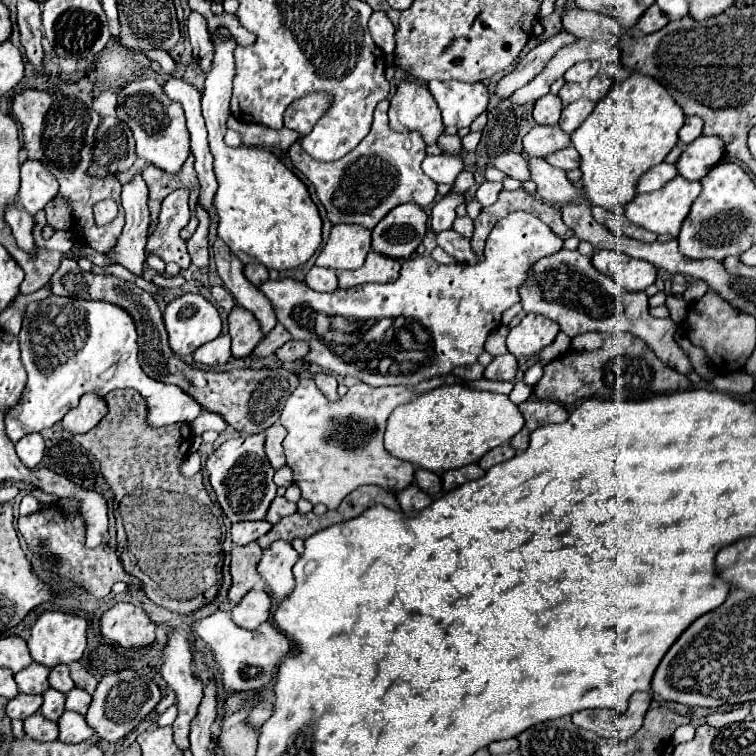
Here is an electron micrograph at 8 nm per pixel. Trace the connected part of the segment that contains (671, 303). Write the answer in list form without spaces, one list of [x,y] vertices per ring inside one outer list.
[[[669,294],[665,306],[669,308],[669,312],[671,312],[671,320],[673,320],[675,324],[679,324],[679,322],[685,318],[685,314],[687,314],[687,302],[685,302],[681,296]]]

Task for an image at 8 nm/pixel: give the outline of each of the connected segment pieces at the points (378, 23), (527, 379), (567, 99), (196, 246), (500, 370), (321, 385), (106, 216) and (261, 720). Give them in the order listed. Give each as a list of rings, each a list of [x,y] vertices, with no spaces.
[[[373,12],[371,20],[369,20],[369,30],[371,30],[371,36],[373,36],[375,44],[385,54],[391,56],[393,50],[395,50],[395,26],[387,18],[387,14],[385,12]]]
[[[537,362],[531,366],[524,374],[524,383],[533,387],[541,379],[544,366],[545,364],[541,362]]]
[[[565,82],[565,86],[559,90],[559,98],[563,100],[563,106],[583,98],[583,88],[579,84],[573,84],[573,82]]]
[[[197,204],[195,214],[197,214],[199,224],[197,224],[195,234],[187,240],[187,250],[189,250],[189,256],[195,266],[207,268],[207,264],[209,264],[209,224],[211,222],[209,222],[207,210],[201,204]]]
[[[503,354],[491,360],[491,364],[485,368],[483,378],[487,380],[503,380],[503,382],[513,382],[517,374],[517,360],[513,354]]]
[[[315,374],[313,380],[315,380],[317,388],[323,390],[323,394],[327,398],[331,398],[331,400],[337,400],[339,398],[337,396],[337,380],[335,380],[335,376],[331,376],[331,374]]]
[[[105,199],[93,206],[94,220],[98,226],[111,222],[118,213],[117,206],[114,206],[112,199]]]
[[[259,702],[251,712],[249,712],[249,724],[253,726],[263,726],[273,712],[273,704],[271,702]]]

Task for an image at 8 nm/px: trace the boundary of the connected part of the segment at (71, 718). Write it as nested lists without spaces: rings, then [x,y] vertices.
[[[65,710],[63,716],[57,720],[59,726],[59,740],[63,742],[83,742],[93,736],[93,728],[85,724],[85,718],[77,712]]]

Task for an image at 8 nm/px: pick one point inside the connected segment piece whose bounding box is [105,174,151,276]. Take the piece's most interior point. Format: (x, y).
(128, 252)

